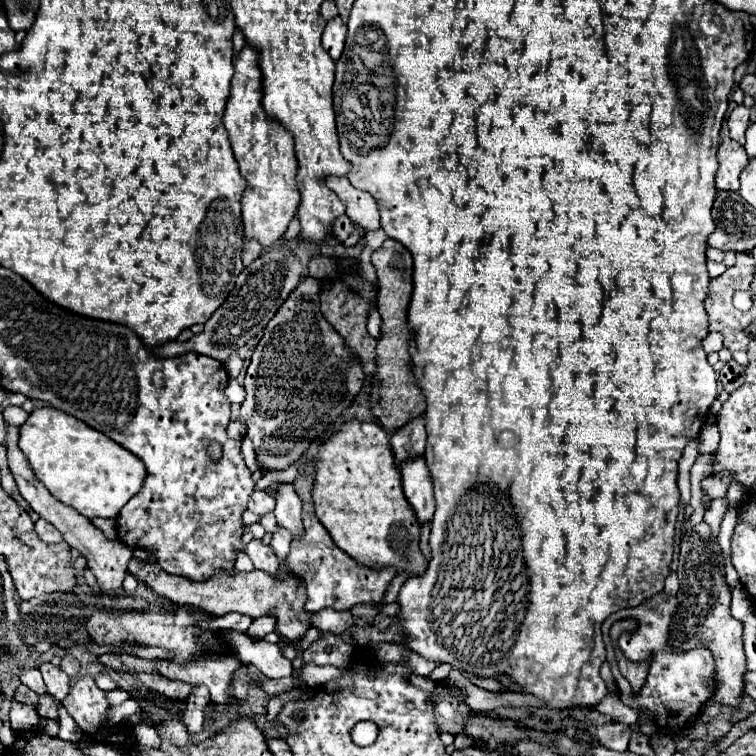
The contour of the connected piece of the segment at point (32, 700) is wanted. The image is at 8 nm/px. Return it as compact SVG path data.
M20 684L18 686L13 698L15 701L21 704L33 705L33 706L37 706L39 700L39 696L23 684Z

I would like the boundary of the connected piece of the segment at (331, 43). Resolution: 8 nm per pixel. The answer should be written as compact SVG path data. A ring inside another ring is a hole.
M335 16L333 20L327 22L325 32L323 32L323 48L329 52L329 56L333 60L337 60L341 56L341 52L343 52L345 34L347 34L347 26L339 16Z

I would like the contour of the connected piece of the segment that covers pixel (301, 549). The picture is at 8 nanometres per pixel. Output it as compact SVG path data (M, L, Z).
M305 512L303 524L305 524L305 536L293 542L293 548L289 556L285 558L285 566L299 580L303 580L307 588L311 588L311 598L307 600L305 610L309 612L319 612L323 608L351 610L355 604L375 604L379 612L387 616L397 616L397 604L383 602L383 594L395 576L395 568L373 570L373 568L365 568L357 564L351 556L347 556L335 546L329 532L323 528L323 524L313 514Z

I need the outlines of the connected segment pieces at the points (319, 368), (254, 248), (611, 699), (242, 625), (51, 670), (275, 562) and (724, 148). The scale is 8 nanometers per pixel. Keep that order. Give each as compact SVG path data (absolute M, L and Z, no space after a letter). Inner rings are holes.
M307 278L299 284L285 304L275 312L275 316L265 326L265 334L257 344L251 364L245 374L245 402L241 404L241 418L247 424L247 438L253 442L257 452L257 462L265 472L285 470L293 466L313 442L313 434L323 434L323 430L337 422L345 408L349 408L355 396L363 388L365 374L355 362L355 356L345 348L341 336L331 328L319 310L319 280Z
M245 242L245 248L243 248L243 266L249 266L253 264L259 256L261 256L263 248L257 244L257 242Z
M609 690L609 694L605 696L605 700L601 700L601 704L595 704L593 708L595 708L597 712L605 712L605 714L613 716L615 720L627 724L633 732L639 732L639 729L636 727L638 719L637 710L625 706L625 704L619 700L619 696L617 696L615 690Z
M237 612L228 613L224 616L215 617L213 620L207 620L200 623L205 630L229 629L242 633L246 633L253 620L245 615Z
M45 662L45 664L39 666L39 672L43 674L47 690L53 698L63 700L69 694L69 676L59 666L53 666L51 662Z
M251 540L249 544L245 544L245 554L253 560L255 568L265 570L267 574L277 572L281 568L281 560L273 554L273 548L265 546L261 540Z
M725 138L719 144L719 170L717 170L717 188L719 190L739 190L739 174L749 162L743 144L733 138Z

